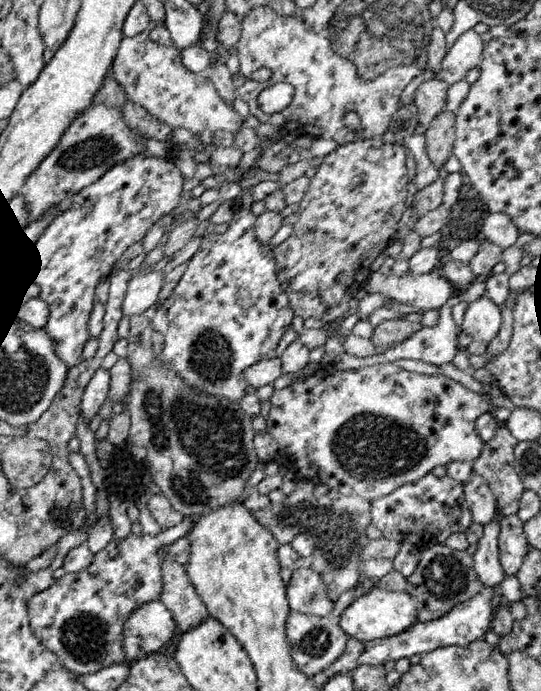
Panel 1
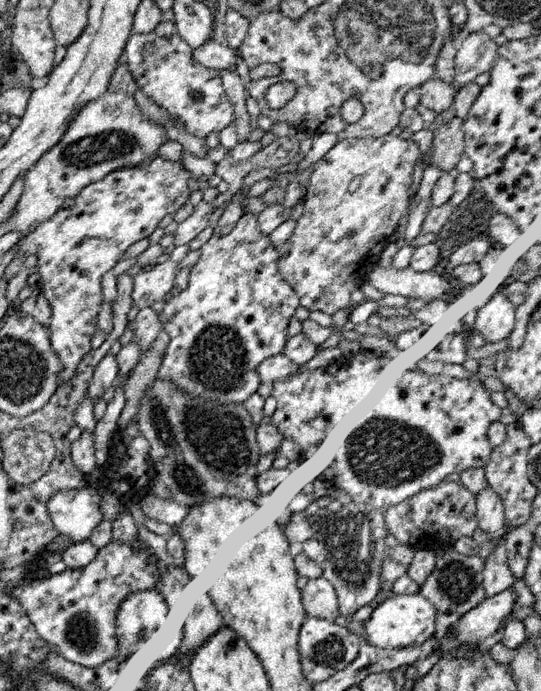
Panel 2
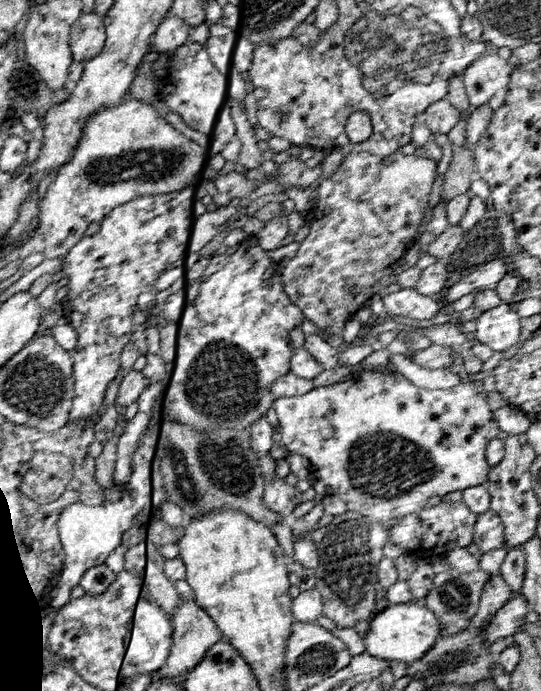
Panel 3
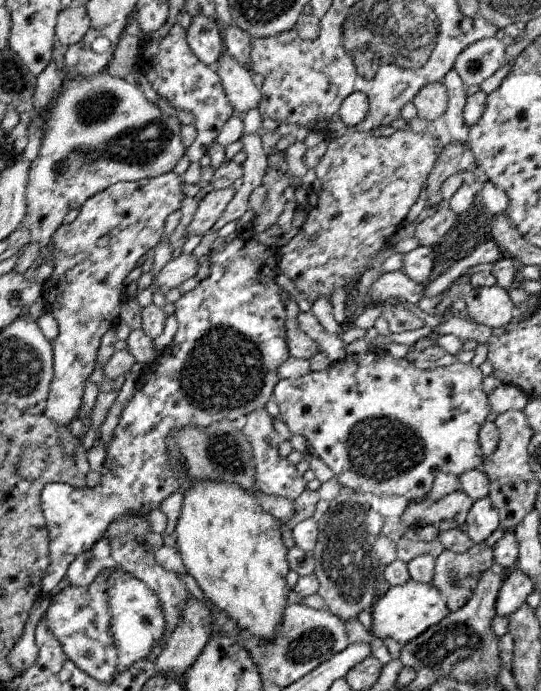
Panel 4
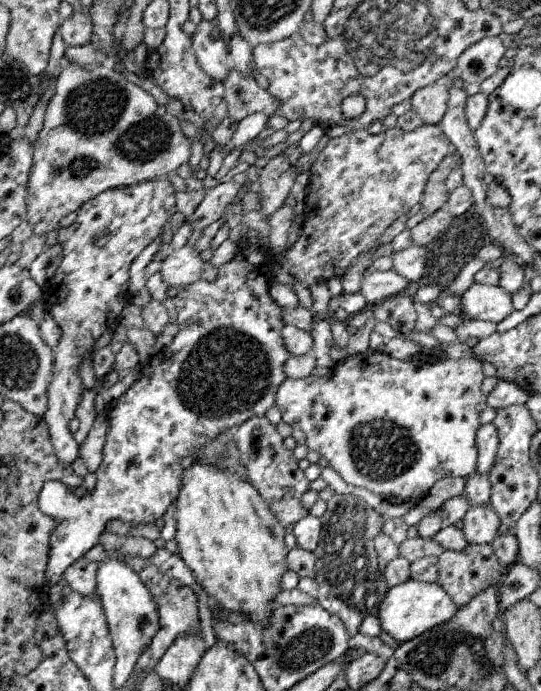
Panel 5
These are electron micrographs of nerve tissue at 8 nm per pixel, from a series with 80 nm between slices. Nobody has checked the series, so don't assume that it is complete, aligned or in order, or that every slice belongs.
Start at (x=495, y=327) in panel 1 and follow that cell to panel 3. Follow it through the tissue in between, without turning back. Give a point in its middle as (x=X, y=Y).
(x=499, y=329)

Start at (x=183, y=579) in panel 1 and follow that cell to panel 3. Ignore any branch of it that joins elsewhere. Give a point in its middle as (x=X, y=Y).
(x=195, y=632)

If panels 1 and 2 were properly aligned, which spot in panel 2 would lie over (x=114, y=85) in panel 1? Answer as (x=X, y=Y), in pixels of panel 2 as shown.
(x=125, y=82)

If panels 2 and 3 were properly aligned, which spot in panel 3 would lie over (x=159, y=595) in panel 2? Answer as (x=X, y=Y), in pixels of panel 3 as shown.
(x=166, y=614)

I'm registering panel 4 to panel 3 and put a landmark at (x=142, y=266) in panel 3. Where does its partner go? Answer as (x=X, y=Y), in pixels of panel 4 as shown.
(x=122, y=249)

